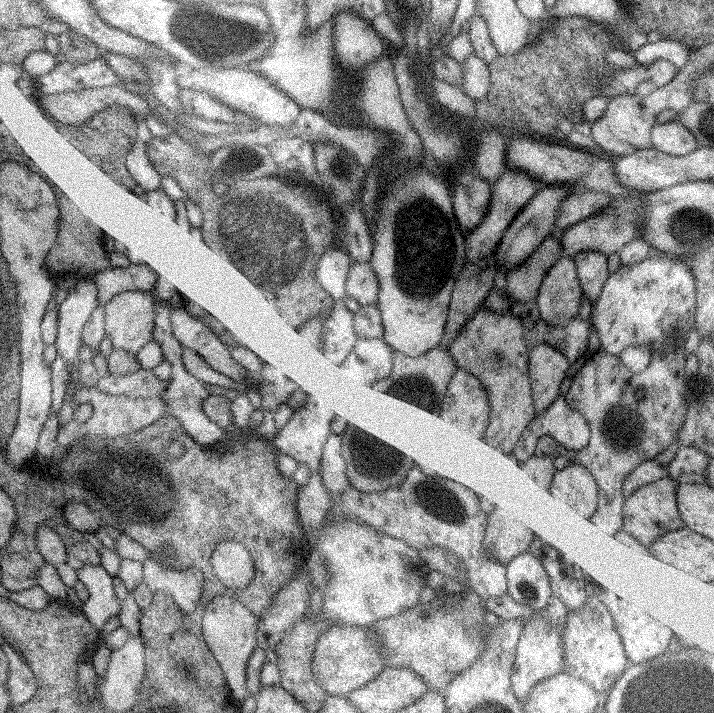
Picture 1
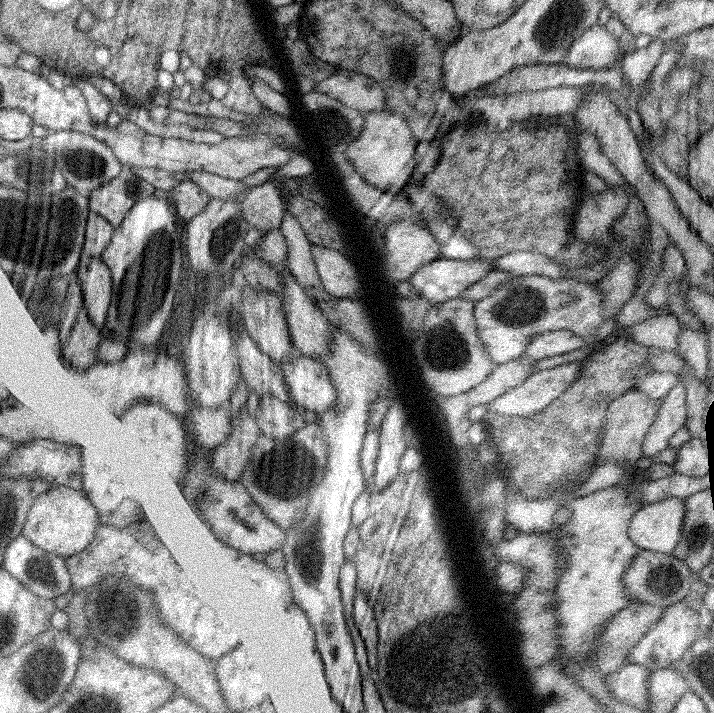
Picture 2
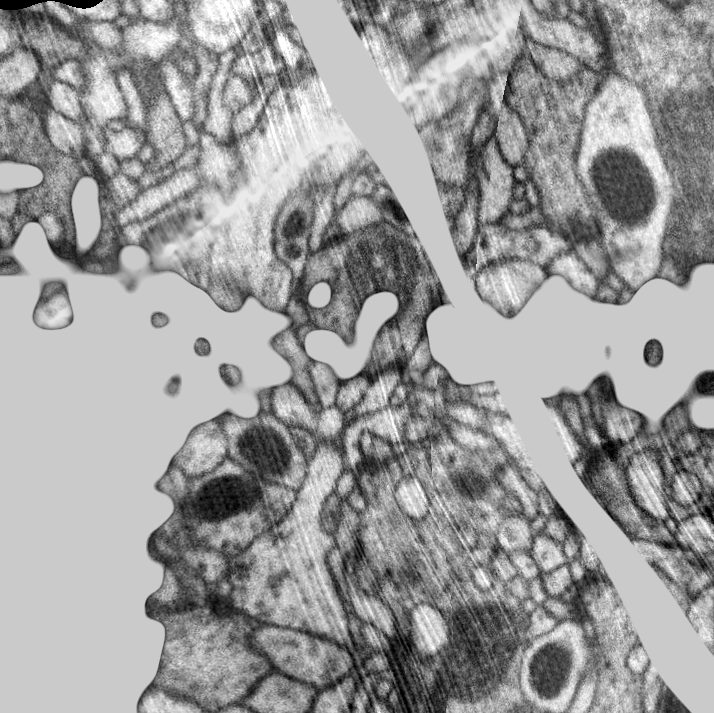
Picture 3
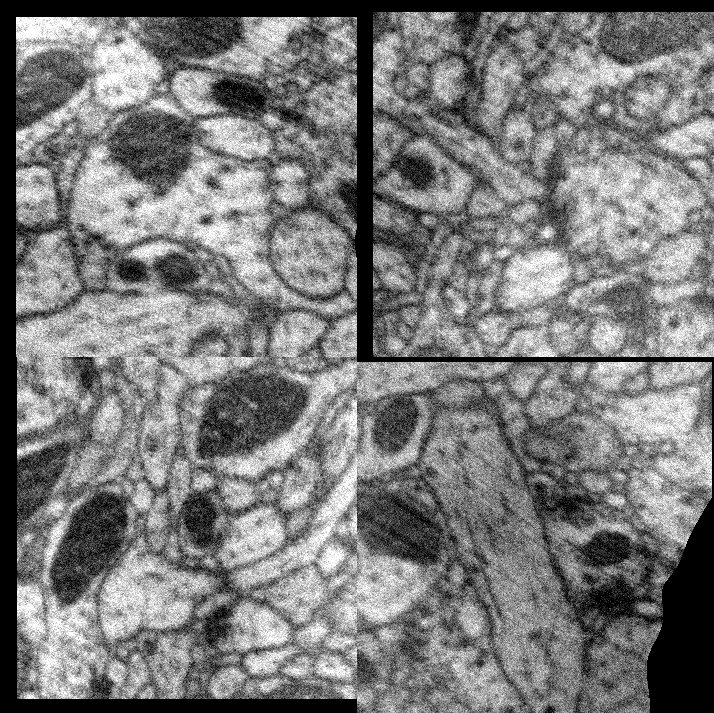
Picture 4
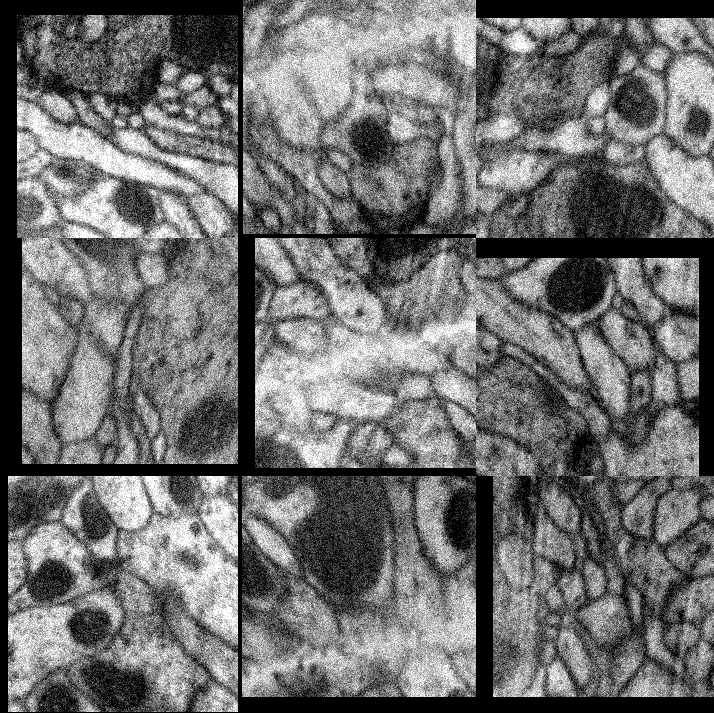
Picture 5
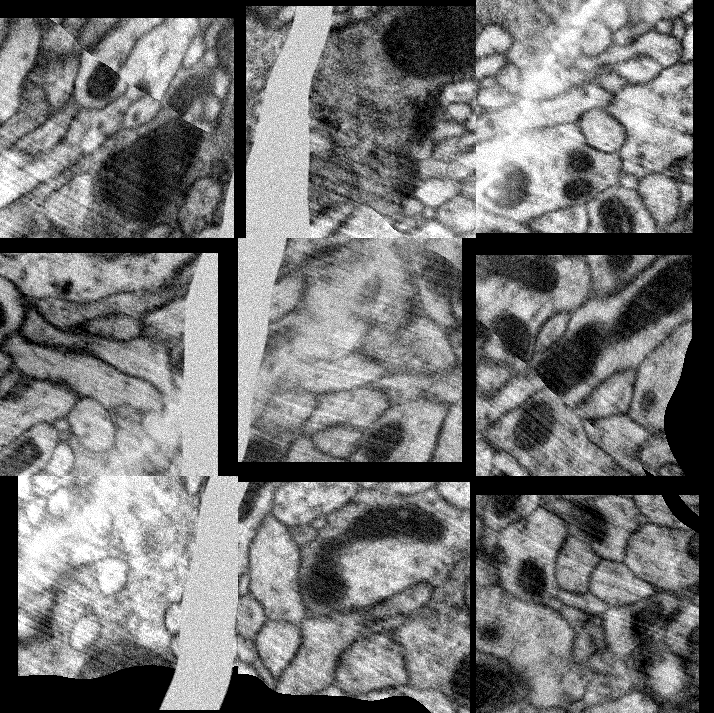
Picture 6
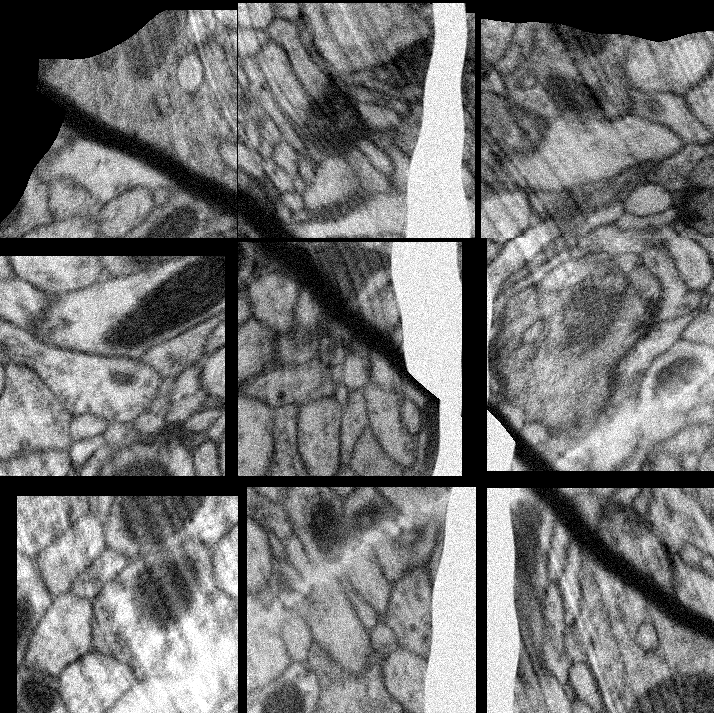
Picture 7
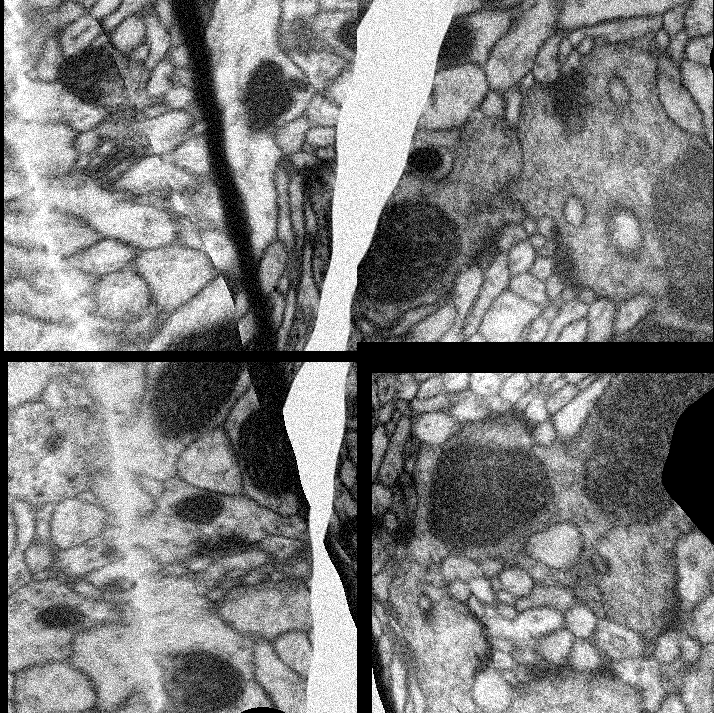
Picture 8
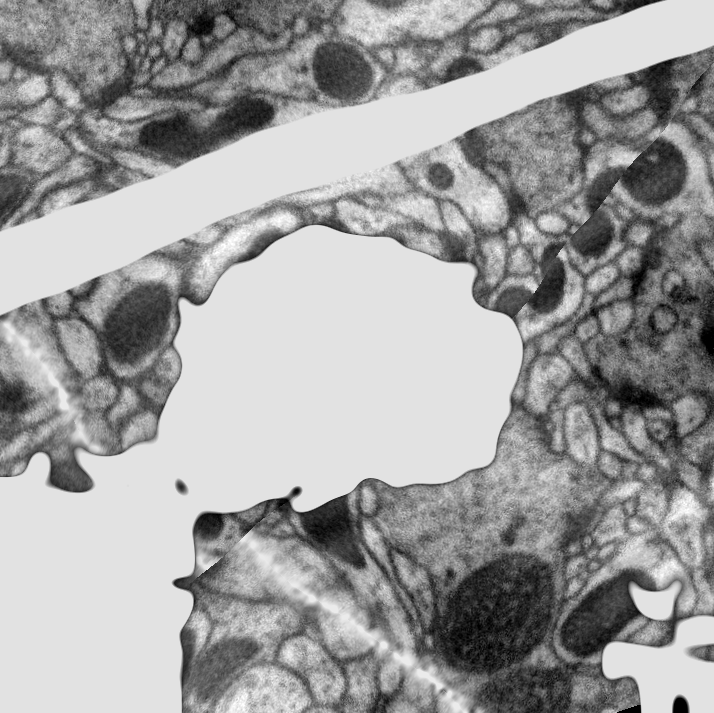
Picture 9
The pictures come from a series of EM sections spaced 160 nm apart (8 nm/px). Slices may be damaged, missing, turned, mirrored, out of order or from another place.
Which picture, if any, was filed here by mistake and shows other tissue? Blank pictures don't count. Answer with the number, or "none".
4

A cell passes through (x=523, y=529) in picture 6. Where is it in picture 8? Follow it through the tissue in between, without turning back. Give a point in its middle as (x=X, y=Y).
(x=106, y=652)

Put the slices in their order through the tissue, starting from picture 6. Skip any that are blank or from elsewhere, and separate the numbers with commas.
6, 5, 2, 9, 7, 3, 1, 8

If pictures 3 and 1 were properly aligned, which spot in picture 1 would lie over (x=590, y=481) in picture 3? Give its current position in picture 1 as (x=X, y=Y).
(x=54, y=519)

